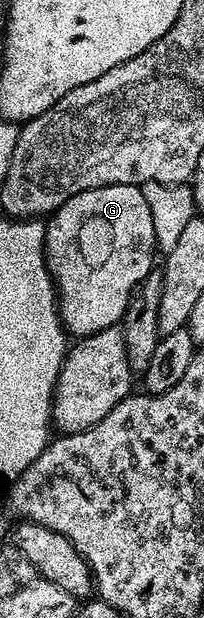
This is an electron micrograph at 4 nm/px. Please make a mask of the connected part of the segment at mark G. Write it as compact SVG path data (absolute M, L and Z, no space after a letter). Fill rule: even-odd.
M107 185L106 187L94 187L63 201L46 221L44 230L44 262L48 264L52 283L56 286L56 296L60 306L60 320L63 321L65 330L77 338L82 338L89 337L92 333L97 333L103 329L119 326L124 320L124 313L128 309L128 302L131 301L133 293L139 289L143 281L148 278L148 273L154 268L155 261L152 260L155 259L156 255L158 256L158 248L155 241L153 216L150 215L150 206L146 203L141 186Z

